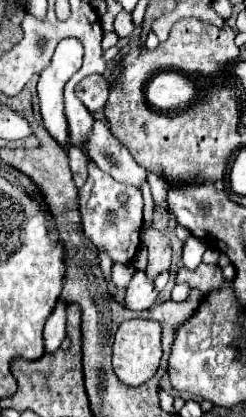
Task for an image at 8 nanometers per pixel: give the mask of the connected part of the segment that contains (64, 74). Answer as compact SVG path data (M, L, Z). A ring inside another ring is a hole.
M65 38L57 44L49 66L39 74L41 78L37 84L37 92L43 124L63 148L69 148L67 120L63 114L63 86L81 68L81 62L83 46L75 38Z

